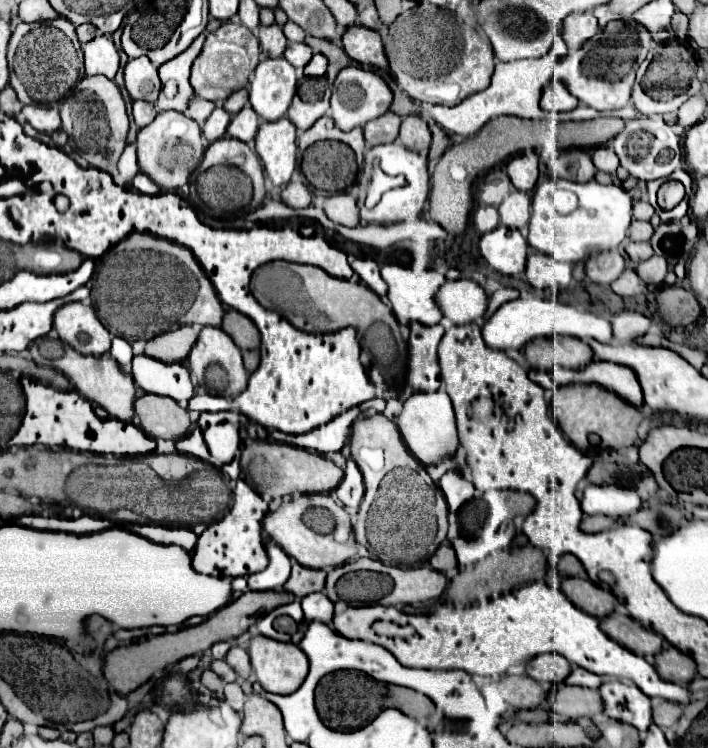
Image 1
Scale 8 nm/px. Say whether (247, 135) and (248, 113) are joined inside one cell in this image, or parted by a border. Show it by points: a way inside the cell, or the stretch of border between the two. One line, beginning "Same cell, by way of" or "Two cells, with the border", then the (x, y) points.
Same cell, by way of (247, 124)

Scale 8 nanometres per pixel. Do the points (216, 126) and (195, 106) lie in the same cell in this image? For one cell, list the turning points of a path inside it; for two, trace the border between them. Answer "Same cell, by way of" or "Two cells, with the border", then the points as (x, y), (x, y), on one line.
Two cells, with the border (201, 127), (204, 125), (204, 122), (206, 122), (206, 120), (210, 117), (211, 111), (214, 111), (214, 108), (216, 108), (218, 104)

